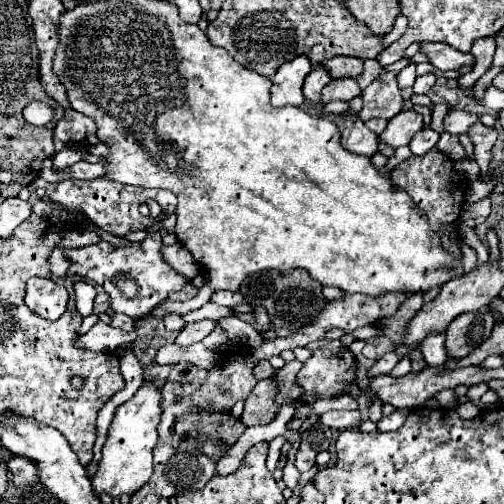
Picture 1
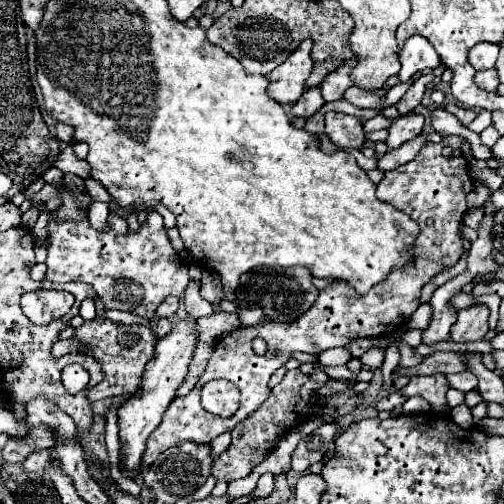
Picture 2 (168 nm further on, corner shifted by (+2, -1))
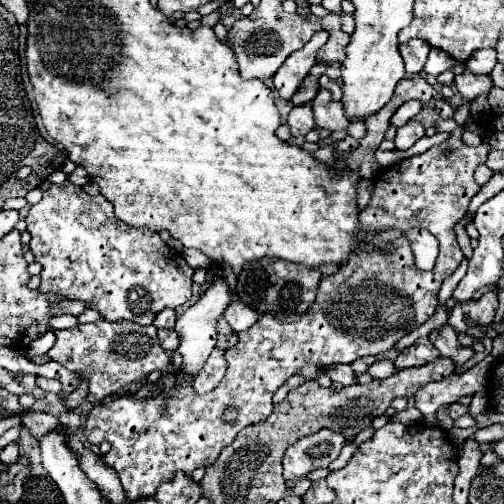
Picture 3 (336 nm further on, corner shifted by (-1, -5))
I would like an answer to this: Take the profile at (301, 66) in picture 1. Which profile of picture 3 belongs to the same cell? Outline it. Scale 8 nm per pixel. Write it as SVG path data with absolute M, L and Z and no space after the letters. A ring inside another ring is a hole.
M317 31L317 35L313 35L313 39L303 49L289 55L289 59L281 65L281 69L273 77L275 89L281 95L281 99L285 99L285 101L291 99L291 95L297 91L297 87L301 85L301 81L305 79L309 69L317 63L315 61L317 51L327 43L327 39L329 39L327 31Z

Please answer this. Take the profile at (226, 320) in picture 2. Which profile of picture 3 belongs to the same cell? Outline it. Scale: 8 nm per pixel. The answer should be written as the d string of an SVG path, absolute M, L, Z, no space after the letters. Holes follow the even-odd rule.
M233 301L227 307L227 323L235 333L249 329L257 321L257 317L259 317L257 311L253 311L251 307L245 307L245 303L241 301Z

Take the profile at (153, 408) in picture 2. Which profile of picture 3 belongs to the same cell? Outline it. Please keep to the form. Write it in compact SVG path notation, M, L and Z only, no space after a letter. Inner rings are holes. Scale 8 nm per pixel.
M217 277L211 287L205 291L205 295L195 303L191 305L179 319L177 319L177 325L175 325L175 331L181 339L179 343L179 353L183 355L183 365L179 367L179 371L187 377L195 377L199 373L199 369L203 367L205 359L209 357L209 353L213 351L215 343L217 343L217 319L225 313L225 309L229 307L233 299L233 291L229 289L229 285L225 283L223 277Z

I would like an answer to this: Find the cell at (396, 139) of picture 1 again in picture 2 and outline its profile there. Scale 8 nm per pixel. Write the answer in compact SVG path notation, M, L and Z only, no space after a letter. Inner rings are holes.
M414 113L414 115L404 115L394 119L394 123L390 125L390 135L386 139L388 149L398 149L402 143L414 139L424 127L424 117Z

